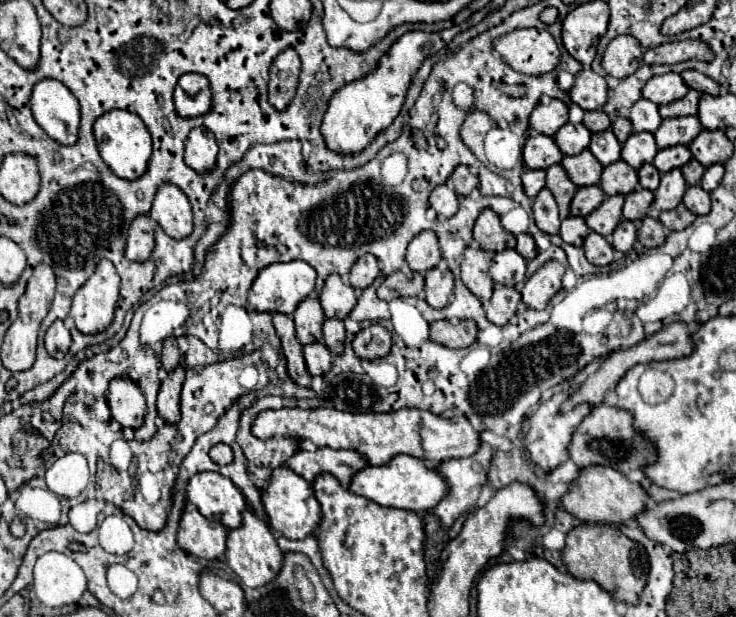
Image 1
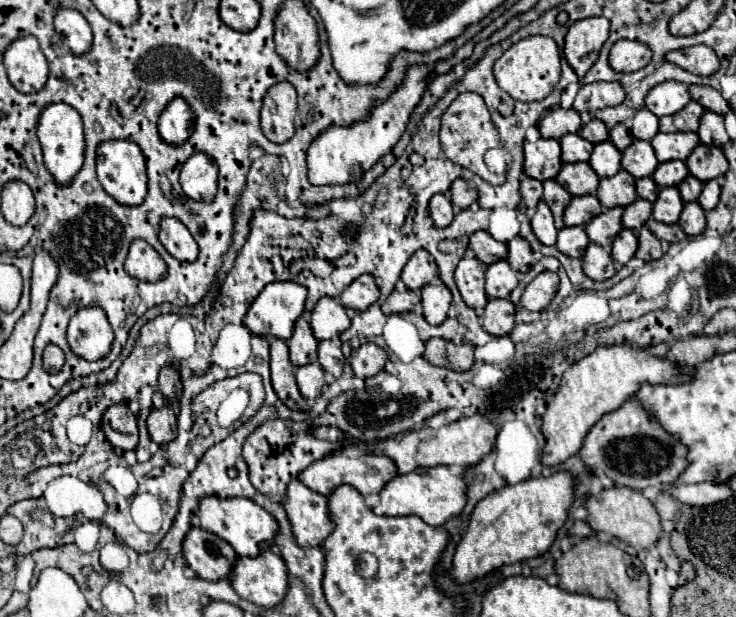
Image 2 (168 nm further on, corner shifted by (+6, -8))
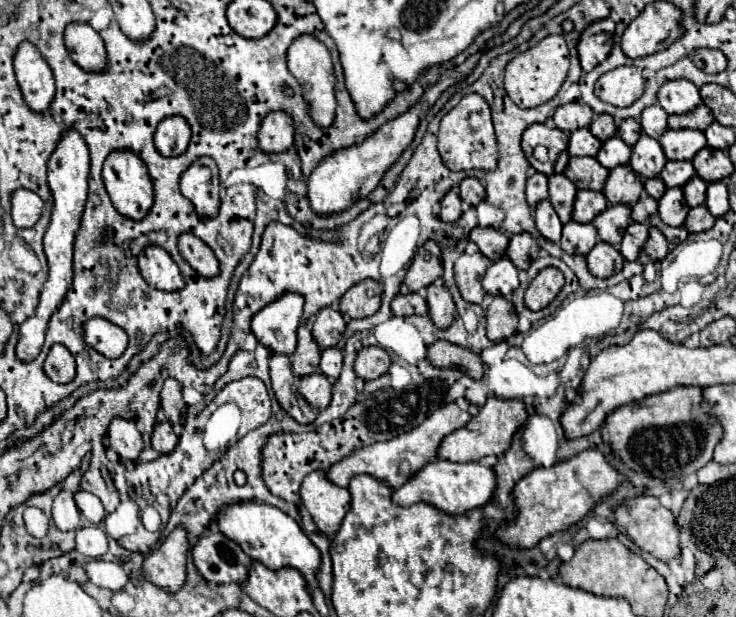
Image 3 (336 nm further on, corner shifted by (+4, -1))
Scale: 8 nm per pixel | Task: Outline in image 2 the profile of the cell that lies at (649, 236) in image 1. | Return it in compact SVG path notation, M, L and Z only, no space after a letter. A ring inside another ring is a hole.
M643 226L639 230L639 248L637 248L637 254L635 254L639 260L645 260L645 262L651 262L651 260L659 260L663 256L663 250L661 250L661 242L649 232L647 226Z

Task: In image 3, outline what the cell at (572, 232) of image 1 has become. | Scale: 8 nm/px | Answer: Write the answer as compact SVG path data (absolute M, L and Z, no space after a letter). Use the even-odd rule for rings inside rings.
M569 221L563 225L561 249L569 255L587 255L597 245L597 229L593 223Z

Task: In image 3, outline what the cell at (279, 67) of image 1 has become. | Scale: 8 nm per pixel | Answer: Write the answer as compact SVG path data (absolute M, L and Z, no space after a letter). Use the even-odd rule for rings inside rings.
M269 111L261 121L259 145L267 153L281 153L293 145L293 119L285 111Z

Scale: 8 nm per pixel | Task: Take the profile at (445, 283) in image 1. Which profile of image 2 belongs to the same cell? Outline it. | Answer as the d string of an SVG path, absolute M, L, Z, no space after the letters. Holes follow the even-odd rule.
M427 284L421 290L421 304L423 304L423 316L429 324L439 326L447 318L449 306L451 306L451 292L445 284Z

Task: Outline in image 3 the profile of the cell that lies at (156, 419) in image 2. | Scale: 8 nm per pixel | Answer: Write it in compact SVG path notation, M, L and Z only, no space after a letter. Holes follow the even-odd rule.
M169 421L157 423L153 429L153 435L151 435L151 447L163 455L163 453L171 453L171 449L175 449L175 445L177 445L177 435L173 433L171 423Z

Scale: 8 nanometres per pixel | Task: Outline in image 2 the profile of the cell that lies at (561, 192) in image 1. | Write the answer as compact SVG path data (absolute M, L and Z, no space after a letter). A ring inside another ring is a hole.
M545 180L543 188L545 188L543 200L545 200L545 204L549 204L549 208L555 216L555 228L561 230L563 228L563 212L571 200L571 194L561 184L557 184L555 180Z

